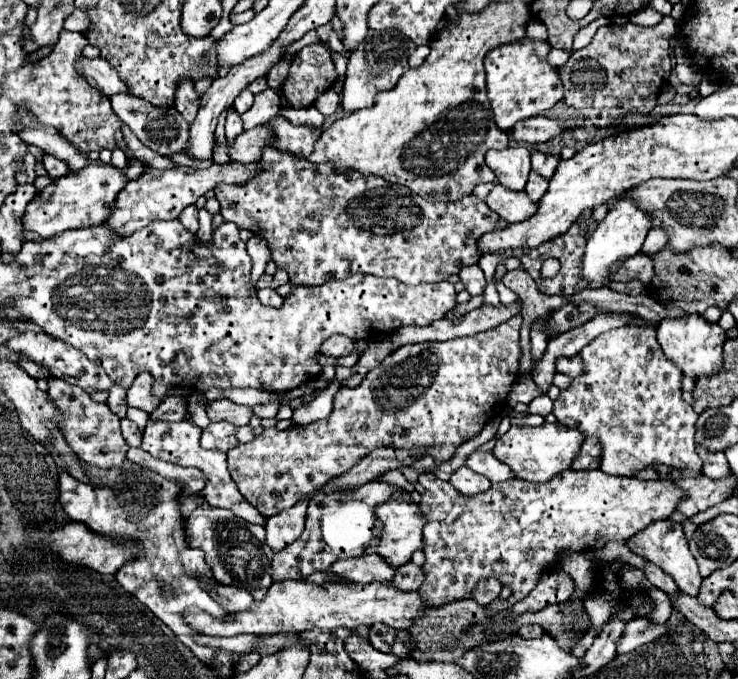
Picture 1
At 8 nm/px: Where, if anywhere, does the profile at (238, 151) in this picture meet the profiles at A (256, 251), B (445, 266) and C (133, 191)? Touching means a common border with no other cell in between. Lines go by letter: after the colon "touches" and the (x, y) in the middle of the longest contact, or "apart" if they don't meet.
A: apart
B: touches (261, 152)
C: touches (242, 163)

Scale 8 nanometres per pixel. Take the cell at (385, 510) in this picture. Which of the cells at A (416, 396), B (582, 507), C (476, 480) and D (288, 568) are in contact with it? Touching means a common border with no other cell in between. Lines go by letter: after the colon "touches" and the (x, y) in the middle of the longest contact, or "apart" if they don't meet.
A: apart
B: touches (423, 526)
C: apart
D: touches (381, 502)

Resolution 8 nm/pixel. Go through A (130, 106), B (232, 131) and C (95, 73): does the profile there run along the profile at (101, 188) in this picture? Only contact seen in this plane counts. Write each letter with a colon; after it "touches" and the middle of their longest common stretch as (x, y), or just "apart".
A: apart
B: apart
C: apart

